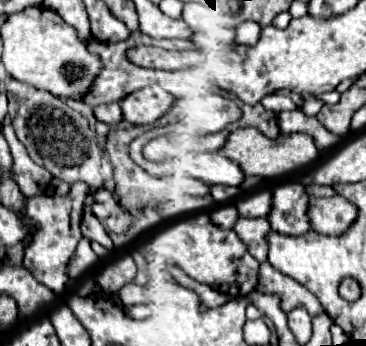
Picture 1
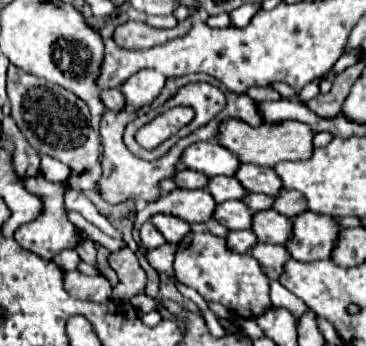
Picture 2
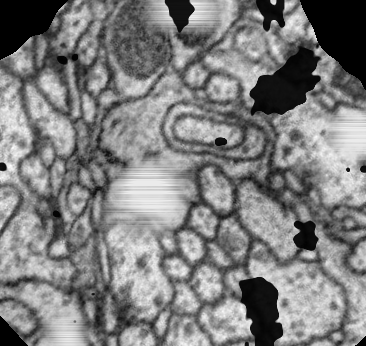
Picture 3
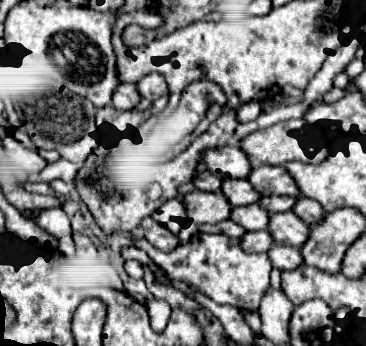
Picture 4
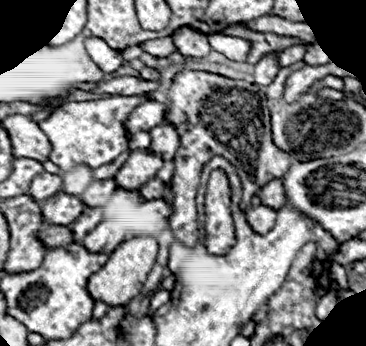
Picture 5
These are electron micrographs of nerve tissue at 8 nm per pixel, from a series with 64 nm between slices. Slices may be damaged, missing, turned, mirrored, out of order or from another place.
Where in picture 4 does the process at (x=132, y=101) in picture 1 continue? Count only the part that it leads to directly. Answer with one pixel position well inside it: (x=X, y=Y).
(x=153, y=87)

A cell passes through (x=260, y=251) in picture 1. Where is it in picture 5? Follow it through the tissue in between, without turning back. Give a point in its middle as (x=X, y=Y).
(x=45, y=184)

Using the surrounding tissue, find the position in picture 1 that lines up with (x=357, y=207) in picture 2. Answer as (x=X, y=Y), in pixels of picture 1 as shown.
(x=345, y=179)

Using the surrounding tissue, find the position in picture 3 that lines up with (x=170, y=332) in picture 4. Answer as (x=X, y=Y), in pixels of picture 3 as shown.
(x=57, y=270)

